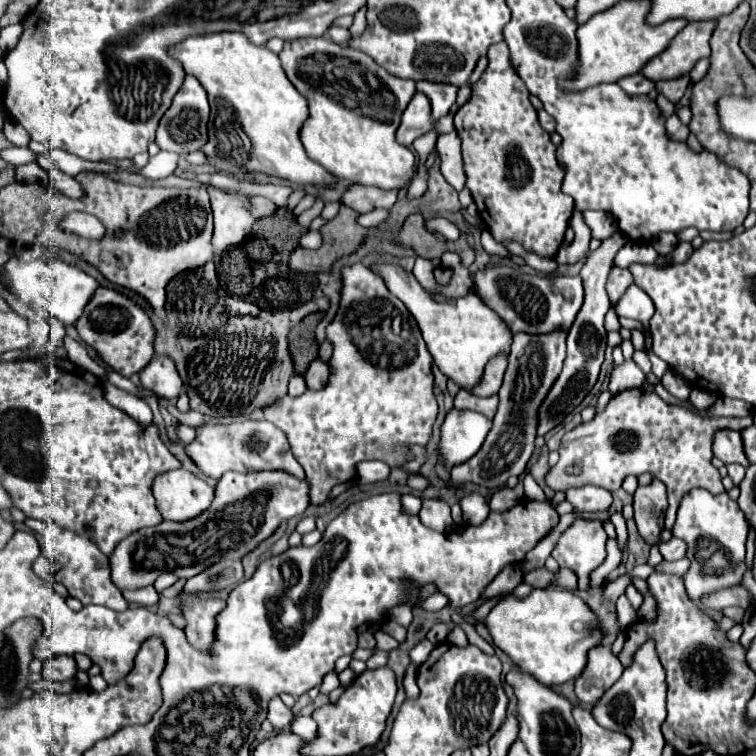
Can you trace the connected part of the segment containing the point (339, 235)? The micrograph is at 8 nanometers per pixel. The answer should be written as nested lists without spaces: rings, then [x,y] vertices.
[[[341,205],[335,219],[331,219],[323,229],[323,247],[317,251],[309,249],[295,249],[289,259],[289,267],[297,269],[299,273],[313,273],[313,271],[331,271],[331,265],[351,255],[371,233],[371,229],[365,229],[357,223],[359,213],[353,211],[347,205]]]

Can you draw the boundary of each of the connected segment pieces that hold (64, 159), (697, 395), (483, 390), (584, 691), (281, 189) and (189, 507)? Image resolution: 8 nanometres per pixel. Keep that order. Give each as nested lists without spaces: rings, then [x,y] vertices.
[[[51,151],[51,161],[57,169],[65,171],[67,175],[75,177],[77,173],[81,173],[83,169],[89,169],[89,171],[103,171],[103,173],[113,173],[117,171],[115,165],[109,165],[109,163],[93,163],[93,161],[87,161],[87,159],[81,159],[81,157],[75,157],[75,155],[69,155],[65,151]]]
[[[693,389],[691,395],[689,395],[689,401],[697,407],[697,409],[709,409],[713,403],[715,403],[715,395],[705,391],[705,389]]]
[[[495,357],[493,361],[489,361],[489,365],[485,367],[485,377],[483,383],[477,385],[477,389],[473,389],[471,393],[479,395],[479,397],[489,397],[495,395],[503,383],[503,373],[507,369],[507,357]]]
[[[593,647],[587,655],[587,665],[575,683],[577,699],[591,707],[593,701],[597,701],[597,697],[601,697],[601,693],[605,693],[605,689],[609,689],[621,677],[621,673],[623,665],[613,655],[611,647]]]
[[[263,185],[263,187],[257,187],[253,189],[255,195],[265,195],[269,197],[271,201],[277,203],[278,208],[286,208],[289,201],[289,195],[293,193],[291,187],[285,187],[285,185]]]
[[[175,469],[155,477],[153,497],[165,521],[191,521],[209,509],[213,489],[193,473]]]

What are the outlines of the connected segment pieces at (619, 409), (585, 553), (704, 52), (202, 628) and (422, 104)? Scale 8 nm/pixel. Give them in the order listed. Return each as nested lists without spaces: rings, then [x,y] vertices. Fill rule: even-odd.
[[[627,389],[611,397],[603,413],[597,413],[591,421],[581,423],[577,431],[569,431],[559,449],[559,463],[549,471],[547,485],[555,491],[567,491],[587,483],[617,491],[627,475],[653,473],[667,487],[669,507],[665,511],[665,529],[675,523],[681,497],[695,487],[709,489],[711,493],[723,493],[721,475],[711,465],[713,459],[713,435],[721,429],[743,431],[753,425],[753,417],[743,419],[711,419],[693,415],[689,409],[667,405],[657,393],[645,389]]]
[[[578,519],[563,531],[551,557],[561,567],[575,571],[579,577],[579,589],[585,591],[589,589],[589,573],[607,557],[605,543],[607,533],[601,521]]]
[[[691,21],[661,55],[653,57],[641,69],[641,73],[653,81],[689,75],[699,59],[709,57],[709,39],[715,31],[715,25],[715,21]]]
[[[179,593],[179,597],[181,597],[183,607],[185,607],[187,641],[195,649],[207,653],[215,641],[217,615],[225,609],[225,601],[223,599],[199,601],[195,595],[185,595],[185,593]]]
[[[417,91],[411,99],[411,103],[407,105],[403,117],[401,117],[401,125],[397,129],[397,141],[401,145],[411,147],[413,141],[421,135],[425,135],[427,131],[435,131],[437,135],[455,131],[453,127],[453,117],[445,115],[439,121],[433,121],[431,117],[431,101],[425,93]]]

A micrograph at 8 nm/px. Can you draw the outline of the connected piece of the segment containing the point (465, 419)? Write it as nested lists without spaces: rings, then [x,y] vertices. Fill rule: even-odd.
[[[451,409],[441,427],[439,455],[449,467],[471,459],[481,449],[491,427],[493,421],[477,411]]]

